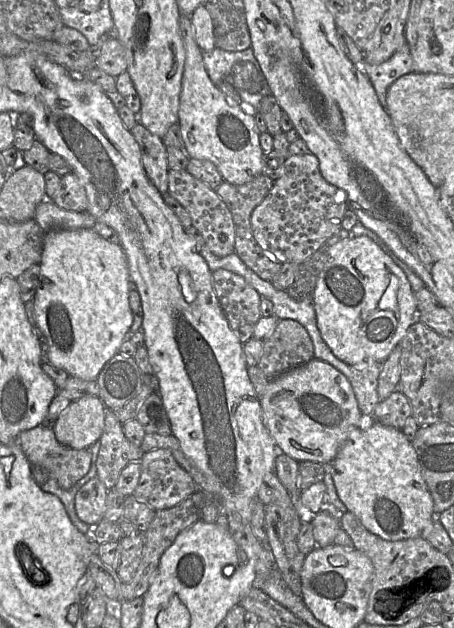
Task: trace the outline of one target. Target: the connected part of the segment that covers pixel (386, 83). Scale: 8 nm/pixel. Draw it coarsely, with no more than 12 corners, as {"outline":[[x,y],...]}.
{"outline":[[407,40],[387,61],[361,64],[384,110],[387,92],[414,72]]}

